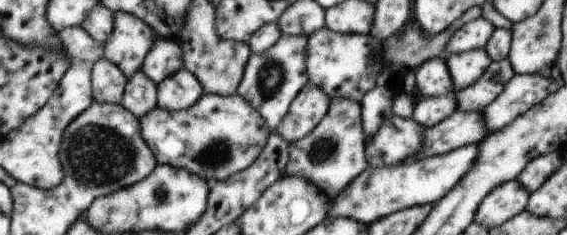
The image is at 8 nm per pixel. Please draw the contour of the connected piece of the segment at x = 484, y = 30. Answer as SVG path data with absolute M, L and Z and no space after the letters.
M484 17L466 22L462 27L456 29L448 42L447 53L462 53L480 49L487 45L495 27Z

